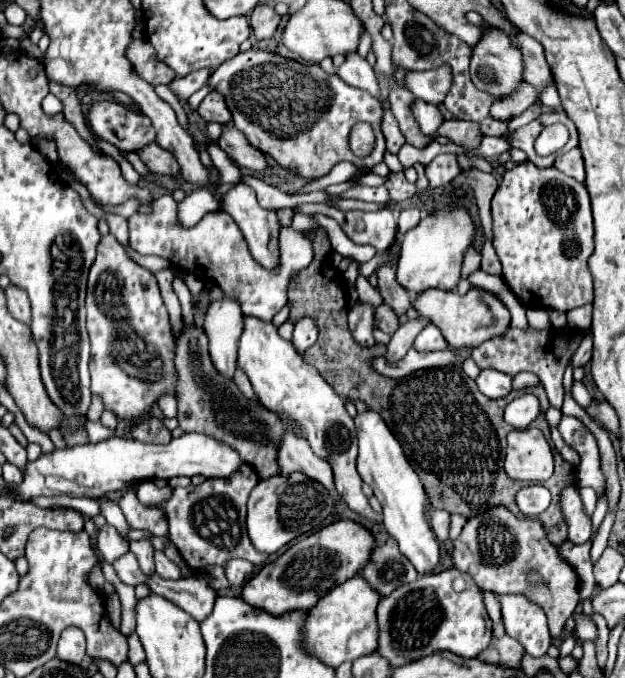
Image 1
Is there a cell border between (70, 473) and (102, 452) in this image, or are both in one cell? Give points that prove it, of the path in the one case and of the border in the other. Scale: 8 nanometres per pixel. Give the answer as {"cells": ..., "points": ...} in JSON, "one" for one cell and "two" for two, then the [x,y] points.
{"cells":"one","points":[[85,462]]}

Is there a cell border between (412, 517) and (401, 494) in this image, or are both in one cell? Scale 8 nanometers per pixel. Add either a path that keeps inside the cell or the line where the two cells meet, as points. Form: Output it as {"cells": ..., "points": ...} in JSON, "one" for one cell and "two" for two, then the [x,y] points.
{"cells":"one","points":[[403,506]]}

